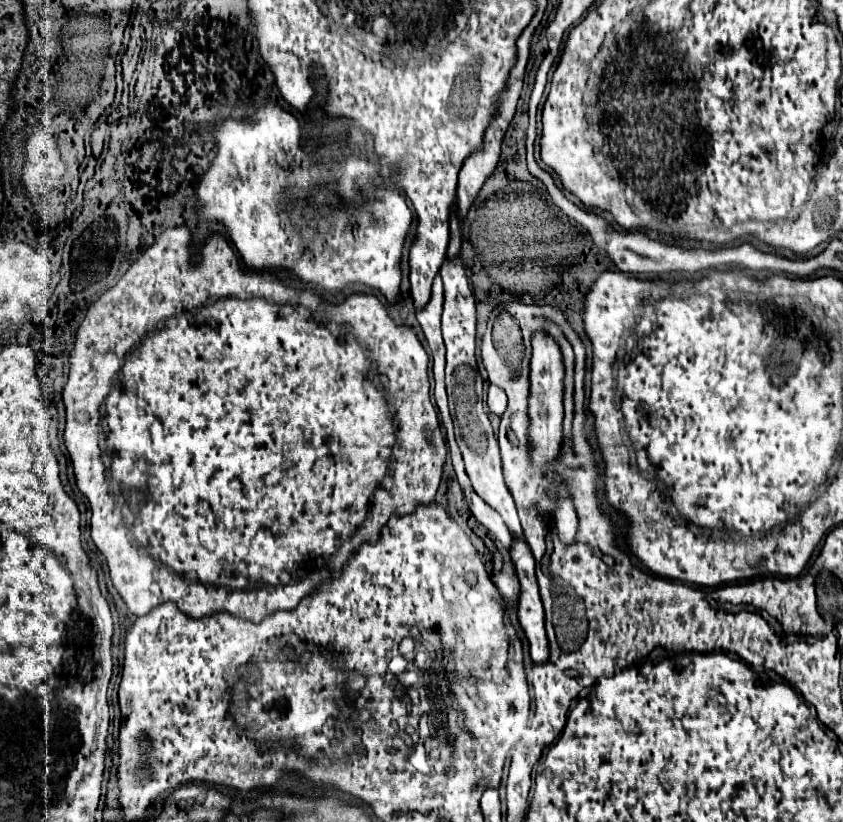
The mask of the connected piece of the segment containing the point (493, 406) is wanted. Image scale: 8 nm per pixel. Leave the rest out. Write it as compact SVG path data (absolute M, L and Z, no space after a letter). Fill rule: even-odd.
M498 385L488 387L488 407L496 415L504 413L504 409L506 409L506 393L504 393L502 387L498 387Z

